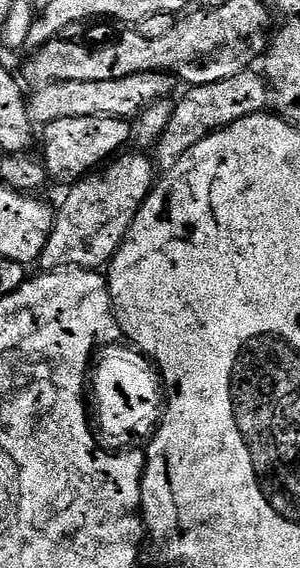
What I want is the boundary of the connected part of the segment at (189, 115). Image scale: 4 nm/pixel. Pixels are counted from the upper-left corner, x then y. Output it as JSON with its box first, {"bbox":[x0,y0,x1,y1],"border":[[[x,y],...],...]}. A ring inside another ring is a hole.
{"bbox":[156,71,271,167],"border":[[[246,71],[231,79],[223,79],[219,83],[207,83],[188,90],[189,94],[182,99],[177,110],[171,113],[157,145],[156,160],[162,161],[166,167],[172,167],[186,157],[198,143],[218,129],[226,129],[237,121],[247,119],[256,113],[266,112],[271,105],[271,86],[260,72]]]}

